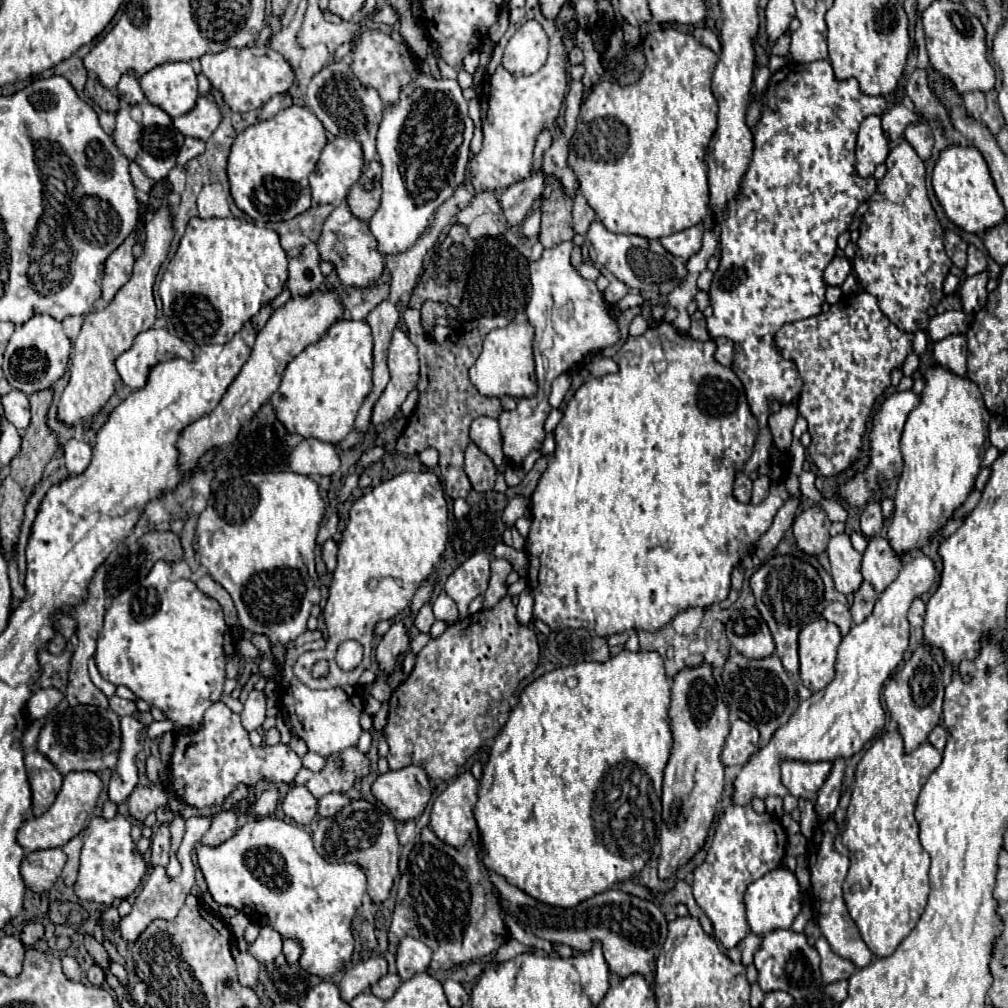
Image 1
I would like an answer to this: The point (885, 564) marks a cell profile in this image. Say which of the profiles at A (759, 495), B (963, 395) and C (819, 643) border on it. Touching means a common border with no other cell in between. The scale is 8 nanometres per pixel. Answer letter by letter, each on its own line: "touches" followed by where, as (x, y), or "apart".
A: apart
B: touches (892, 547)
C: apart

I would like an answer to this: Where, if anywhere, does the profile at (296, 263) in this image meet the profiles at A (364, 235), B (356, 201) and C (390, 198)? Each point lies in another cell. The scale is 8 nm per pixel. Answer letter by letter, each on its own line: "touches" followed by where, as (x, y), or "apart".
A: touches (317, 250)
B: apart
C: apart

